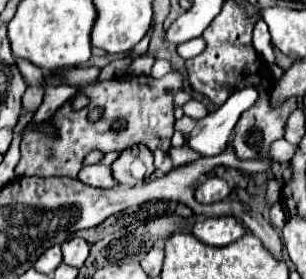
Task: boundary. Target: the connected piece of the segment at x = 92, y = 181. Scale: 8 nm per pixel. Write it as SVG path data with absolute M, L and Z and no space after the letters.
M93 164L93 166L83 166L77 176L83 184L93 186L93 188L113 188L117 182L113 180L111 168L103 164Z

